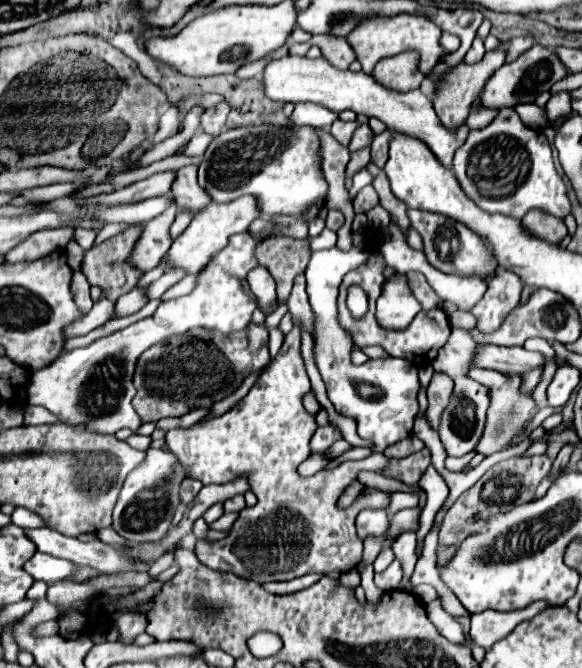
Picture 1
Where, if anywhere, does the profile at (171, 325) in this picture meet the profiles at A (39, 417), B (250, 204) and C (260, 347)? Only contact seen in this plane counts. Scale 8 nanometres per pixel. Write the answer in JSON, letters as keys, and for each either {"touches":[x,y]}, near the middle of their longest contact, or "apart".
{"A":{"touches":[43,407]},"B":{"touches":[222,249]},"C":{"touches":[133,374]}}

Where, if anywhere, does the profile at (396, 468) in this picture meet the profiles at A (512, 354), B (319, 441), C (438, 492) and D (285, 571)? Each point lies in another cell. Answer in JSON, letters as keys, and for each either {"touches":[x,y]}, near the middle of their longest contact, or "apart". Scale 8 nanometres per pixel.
{"A":"apart","B":"apart","C":{"touches":[422,475]},"D":{"touches":[387,466]}}

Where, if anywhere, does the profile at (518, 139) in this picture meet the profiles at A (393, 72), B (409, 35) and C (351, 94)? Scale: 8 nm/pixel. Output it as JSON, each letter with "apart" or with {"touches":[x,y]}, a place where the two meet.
{"A":"apart","B":"apart","C":{"touches":[457,149]}}

